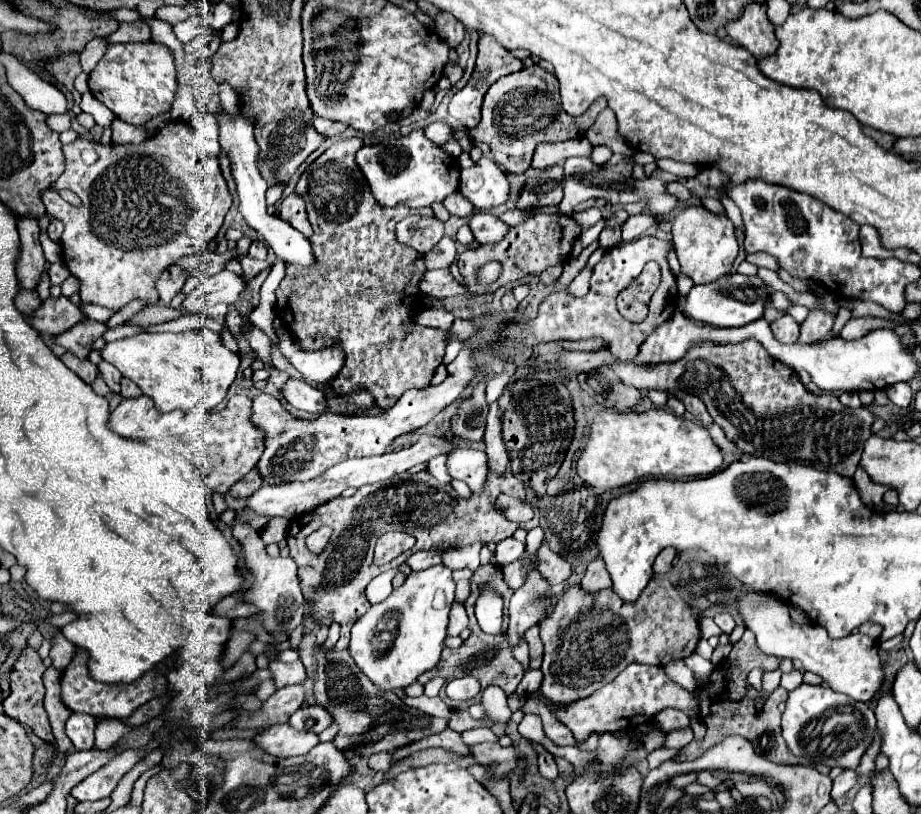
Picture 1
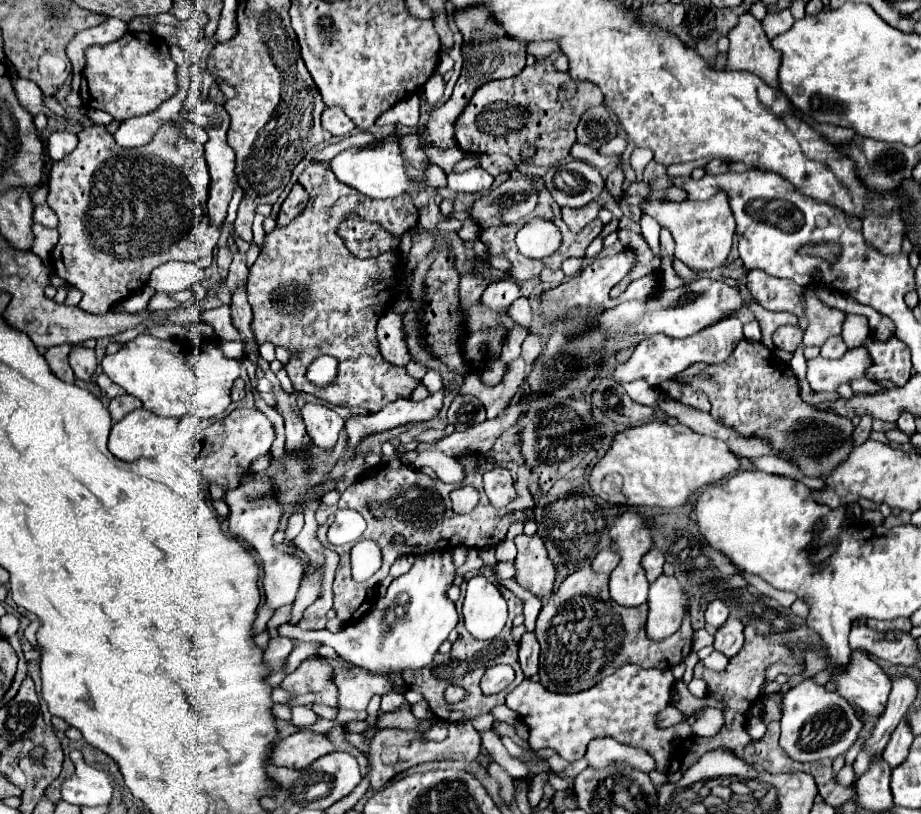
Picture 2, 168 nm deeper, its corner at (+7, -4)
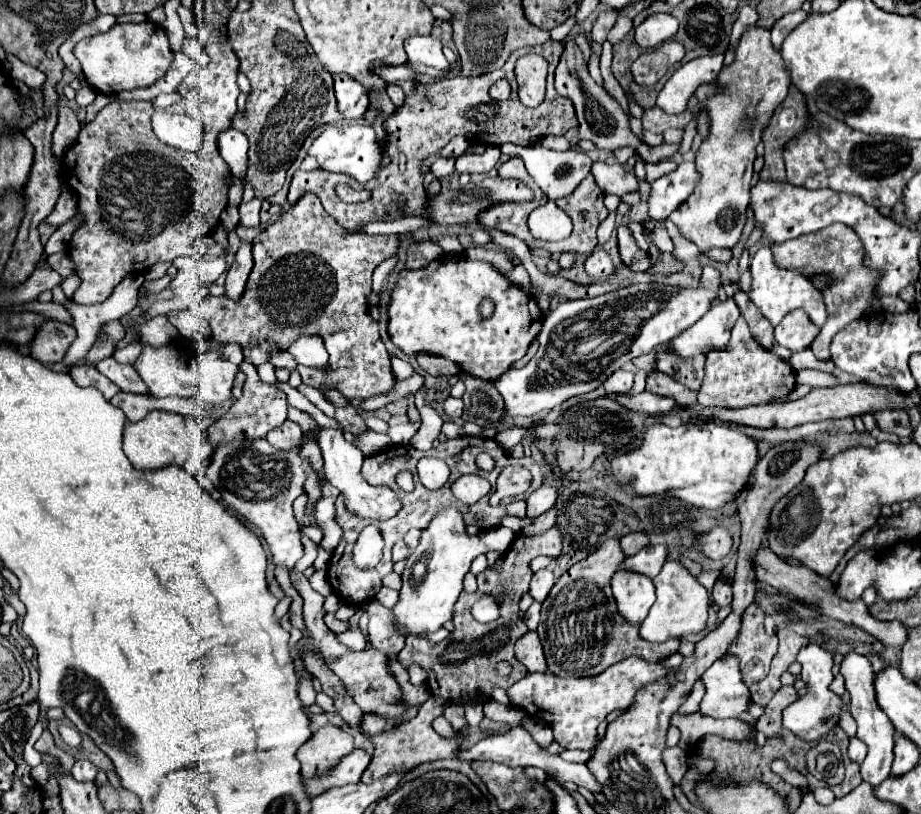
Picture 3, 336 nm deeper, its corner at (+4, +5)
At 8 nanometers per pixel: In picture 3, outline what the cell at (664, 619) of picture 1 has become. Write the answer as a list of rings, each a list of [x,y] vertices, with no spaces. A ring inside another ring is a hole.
[[[607,539],[607,543],[603,543],[595,553],[563,573],[551,589],[551,595],[547,595],[547,599],[543,601],[537,633],[545,649],[547,671],[551,671],[553,675],[591,677],[619,663],[619,659],[623,661],[631,655],[637,655],[651,663],[659,663],[679,651],[681,639],[671,639],[657,645],[647,643],[645,639],[641,639],[639,627],[631,627],[615,609],[617,605],[609,581],[623,559],[625,555],[619,547],[619,539]]]

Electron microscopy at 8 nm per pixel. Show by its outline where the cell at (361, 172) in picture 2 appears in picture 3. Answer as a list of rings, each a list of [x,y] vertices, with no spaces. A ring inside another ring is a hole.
[[[343,123],[337,127],[327,127],[311,145],[309,155],[317,157],[319,167],[325,171],[333,173],[345,173],[355,177],[359,183],[367,183],[379,173],[381,159],[383,159],[383,149],[377,141],[377,135],[373,127],[369,125],[359,125],[359,123]]]

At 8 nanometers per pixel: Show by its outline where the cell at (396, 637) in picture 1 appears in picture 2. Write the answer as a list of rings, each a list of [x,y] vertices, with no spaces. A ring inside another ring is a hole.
[[[452,550],[426,552],[416,556],[414,566],[392,580],[384,598],[378,598],[372,610],[368,610],[356,624],[346,626],[342,632],[332,634],[328,630],[302,630],[298,625],[284,624],[278,628],[280,636],[303,642],[320,641],[332,646],[340,658],[364,668],[372,674],[402,672],[406,668],[424,668],[432,662],[438,646],[458,624],[458,612],[452,600],[448,600],[448,588],[456,578],[456,566]]]

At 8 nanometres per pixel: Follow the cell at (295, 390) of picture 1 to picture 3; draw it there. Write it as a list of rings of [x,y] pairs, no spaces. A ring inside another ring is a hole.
[[[321,427],[319,429],[319,447],[321,447],[323,459],[325,459],[325,479],[345,495],[345,505],[349,511],[355,511],[363,517],[371,517],[377,521],[391,519],[393,515],[397,515],[397,511],[401,509],[401,499],[387,485],[375,487],[375,485],[369,485],[367,481],[363,481],[363,477],[361,477],[363,453],[355,445],[345,441],[343,431],[331,429],[331,427]]]

